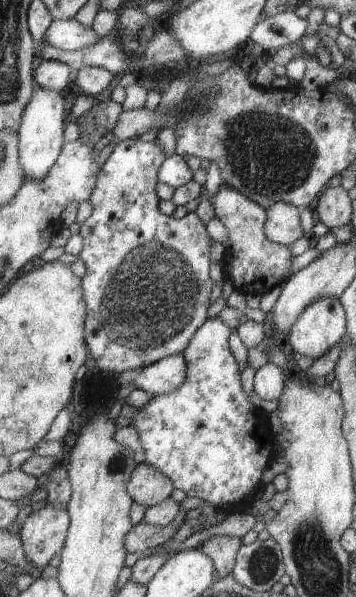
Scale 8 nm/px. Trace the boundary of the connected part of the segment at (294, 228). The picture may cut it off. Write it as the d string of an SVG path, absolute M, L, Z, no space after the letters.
M283 201L268 208L265 232L273 242L291 246L299 238L307 236L301 228L301 210Z

